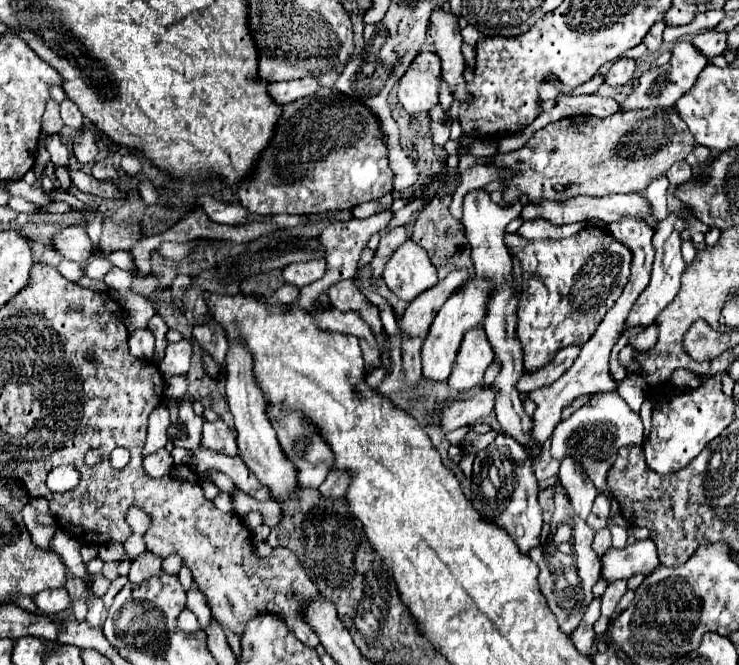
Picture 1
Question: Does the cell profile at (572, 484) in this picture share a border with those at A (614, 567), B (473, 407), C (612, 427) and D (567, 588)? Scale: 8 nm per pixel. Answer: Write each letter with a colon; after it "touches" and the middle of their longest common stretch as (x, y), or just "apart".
A: apart
B: apart
C: touches (582, 470)
D: touches (570, 503)

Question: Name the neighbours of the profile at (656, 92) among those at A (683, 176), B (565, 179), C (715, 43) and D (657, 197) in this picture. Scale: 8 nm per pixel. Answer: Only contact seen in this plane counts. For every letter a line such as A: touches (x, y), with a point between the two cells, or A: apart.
A: apart
B: touches (647, 107)
C: touches (699, 50)
D: apart

